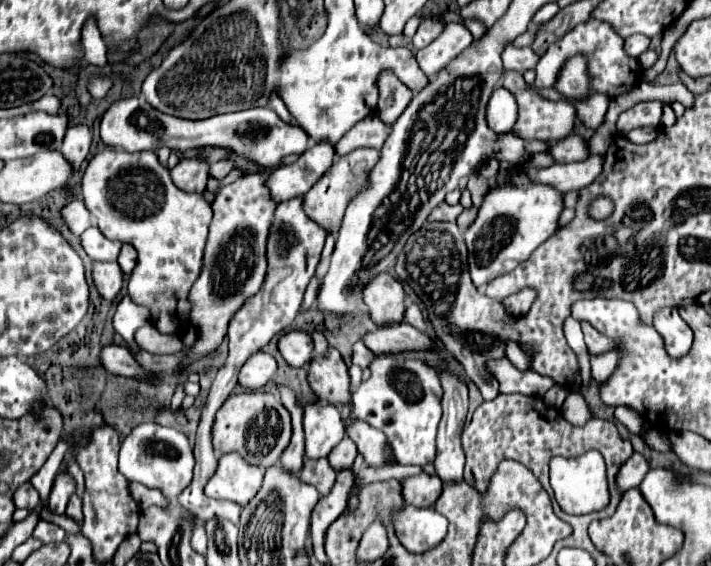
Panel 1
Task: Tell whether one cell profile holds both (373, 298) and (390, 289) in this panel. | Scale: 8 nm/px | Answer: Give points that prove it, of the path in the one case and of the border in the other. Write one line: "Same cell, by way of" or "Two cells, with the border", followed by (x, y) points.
Same cell, by way of (381, 290)

